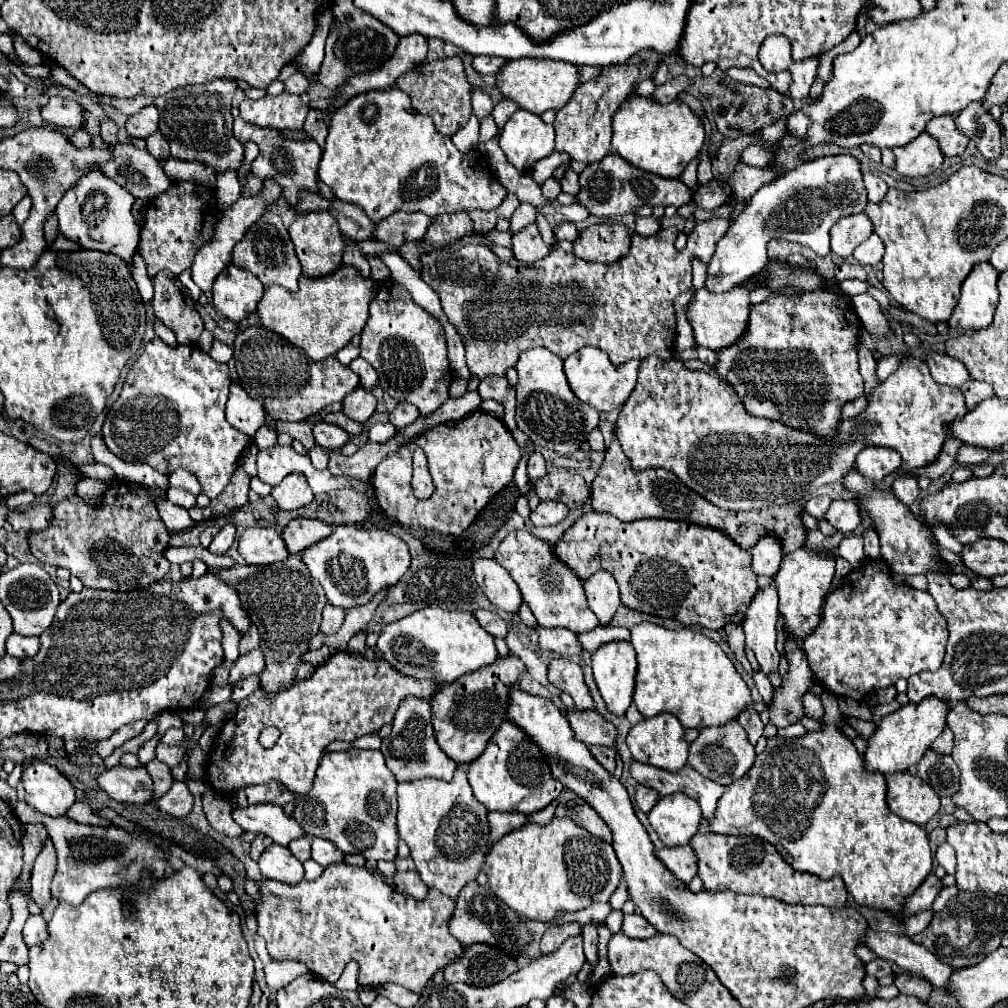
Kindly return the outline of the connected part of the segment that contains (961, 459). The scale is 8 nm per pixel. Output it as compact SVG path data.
M961 446L955 456L955 462L963 464L963 466L975 466L977 462L983 464L991 454L993 454L993 450L983 450L983 448L975 448L975 446Z

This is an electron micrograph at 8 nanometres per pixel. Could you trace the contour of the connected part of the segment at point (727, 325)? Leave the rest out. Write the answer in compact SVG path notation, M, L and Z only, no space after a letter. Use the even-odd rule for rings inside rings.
M759 272L753 276L753 280L749 284L737 286L725 294L713 294L705 288L697 290L695 298L687 306L687 316L693 326L697 346L705 346L709 350L719 352L721 348L727 348L727 346L733 346L735 342L739 342L739 338L743 338L743 334L747 334L747 318L749 318L749 308L751 308L749 294L755 288L763 286L765 282L767 282L767 274Z

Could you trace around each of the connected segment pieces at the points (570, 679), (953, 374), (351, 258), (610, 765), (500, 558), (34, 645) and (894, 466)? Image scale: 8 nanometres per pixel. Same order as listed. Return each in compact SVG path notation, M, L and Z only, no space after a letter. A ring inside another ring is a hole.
M553 658L549 662L547 678L553 686L557 686L559 690L567 692L573 698L575 710L591 710L593 708L593 698L583 680L583 670L577 662L567 660L567 658Z
M939 352L927 354L925 362L929 364L931 376L937 384L947 384L947 386L959 388L963 382L969 380L967 368L959 360L951 358L947 354L939 354Z
M347 240L345 252L343 252L343 264L345 266L353 266L363 278L371 278L371 268L369 268L369 262L367 262L365 254L361 252L359 242Z
M589 746L593 758L605 768L609 770L609 774L615 772L615 750L613 748L605 748L605 746Z
M527 530L509 532L509 536L501 542L499 550L495 552L495 560L515 580L515 584L521 590L523 602L535 614L539 626L543 626L543 628L561 626L575 634L583 634L583 632L597 628L599 622L597 622L595 614L591 614L591 608L587 606L587 596L583 590L583 584L563 562L559 562L551 554L551 544L547 540L541 540Z
M11 634L7 640L7 654L15 656L15 658L31 658L39 652L41 640L37 636L19 636L19 634Z
M865 448L857 454L855 470L873 482L881 482L885 476L901 468L899 452L891 448Z

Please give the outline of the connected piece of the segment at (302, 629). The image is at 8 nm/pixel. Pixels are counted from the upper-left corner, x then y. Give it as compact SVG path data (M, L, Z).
M289 554L287 560L267 566L233 564L231 568L207 568L207 572L223 578L223 582L239 594L243 610L247 610L249 620L259 628L261 650L265 654L261 686L267 694L283 690L287 684L293 684L295 678L307 678L315 670L315 666L301 660L301 656L309 650L309 640L319 632L321 610L327 598L319 582L311 578L299 554Z

